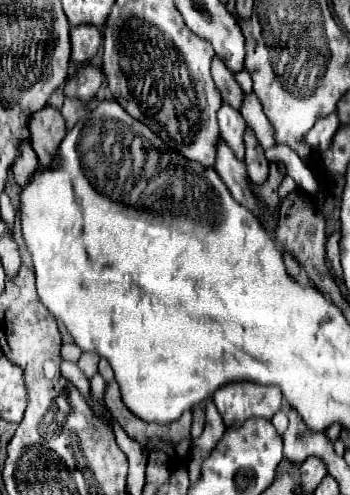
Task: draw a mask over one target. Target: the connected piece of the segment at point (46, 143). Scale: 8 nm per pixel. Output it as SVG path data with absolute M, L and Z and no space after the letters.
M44 106L42 110L34 112L30 116L28 130L30 130L32 148L38 154L40 164L48 166L56 154L58 144L62 142L66 134L66 126L64 126L64 118L60 110L52 106Z

